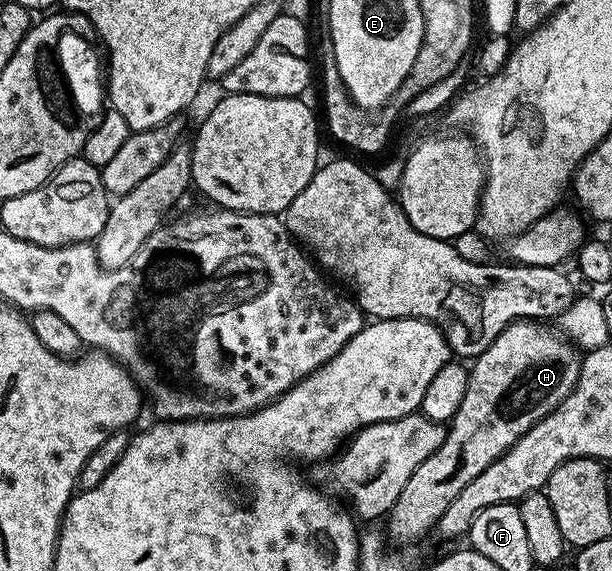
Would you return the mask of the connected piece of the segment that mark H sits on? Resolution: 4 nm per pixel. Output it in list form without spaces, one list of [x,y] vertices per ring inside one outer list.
[[[536,319],[514,321],[504,328],[502,335],[498,335],[494,343],[490,343],[490,347],[486,347],[486,351],[482,351],[480,357],[471,362],[466,396],[462,399],[462,407],[458,407],[447,426],[442,447],[438,447],[438,451],[434,451],[434,455],[430,455],[430,459],[426,459],[426,463],[422,463],[422,467],[414,471],[414,475],[410,475],[410,483],[402,487],[394,507],[386,515],[387,536],[393,542],[396,540],[400,545],[408,545],[411,541],[426,536],[431,529],[433,532],[439,526],[440,516],[446,511],[446,507],[450,507],[450,503],[458,499],[466,483],[478,479],[478,475],[482,475],[482,471],[486,471],[490,463],[494,463],[510,447],[514,447],[514,443],[518,443],[518,439],[522,439],[522,435],[526,435],[526,431],[530,431],[534,423],[550,415],[550,411],[554,411],[554,407],[558,407],[558,403],[562,403],[562,399],[570,395],[580,378],[582,353],[563,332],[555,328],[552,330],[548,325],[551,324],[541,323]]]

